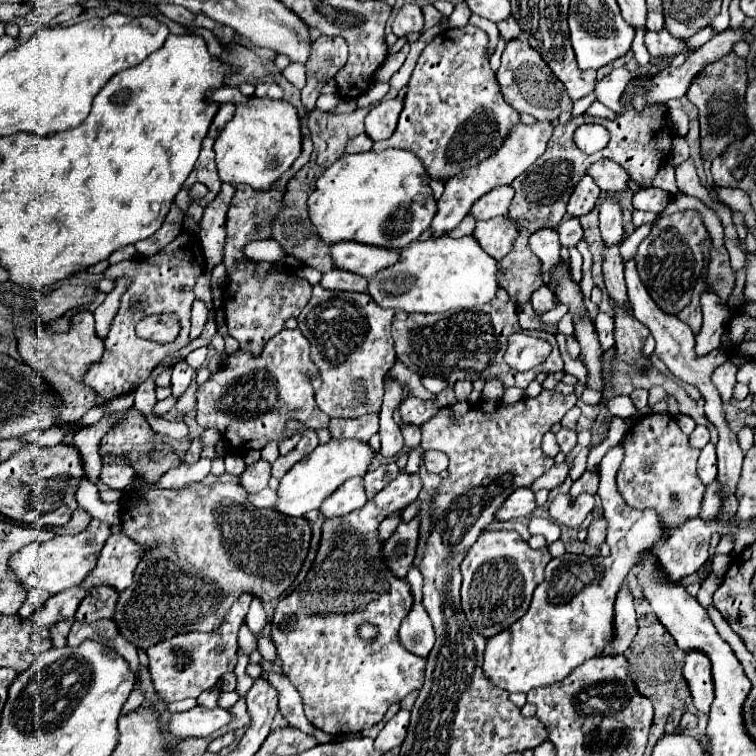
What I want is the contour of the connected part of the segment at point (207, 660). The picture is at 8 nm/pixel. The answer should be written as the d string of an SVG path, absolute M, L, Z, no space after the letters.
M242 593L238 597L238 601L230 607L230 611L224 617L224 623L212 631L212 633L184 633L184 635L176 635L172 639L160 641L156 643L156 647L148 649L148 659L150 659L150 675L154 681L154 689L156 693L164 699L164 701L180 701L186 697L198 697L202 691L216 687L218 679L224 673L234 671L236 667L236 635L238 629L248 613L252 595L250 593Z

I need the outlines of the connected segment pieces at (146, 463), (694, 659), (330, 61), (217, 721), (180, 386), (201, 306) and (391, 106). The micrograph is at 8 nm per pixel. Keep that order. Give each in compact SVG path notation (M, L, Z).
M128 409L122 415L122 419L114 423L112 429L102 437L99 454L124 455L132 463L136 477L142 477L146 483L156 483L166 473L166 469L174 469L180 465L176 451L170 445L166 445L158 435L154 435L146 417L136 409Z
M690 651L682 667L682 677L688 683L688 689L694 699L694 707L700 713L708 713L714 701L714 685L712 685L708 657L700 655L700 651Z
M322 35L312 43L308 61L306 61L306 87L302 89L302 105L306 107L306 115L314 109L314 103L320 95L320 87L328 83L336 71L346 65L348 45L342 37L326 37Z
M196 705L190 711L172 715L168 723L168 733L178 739L190 739L190 737L198 739L198 737L212 735L216 729L228 723L230 723L230 713L226 709L220 709L220 707L206 709Z
M178 361L174 365L174 371L172 371L172 383L170 383L170 389L172 389L172 397L182 397L186 387L190 385L192 381L192 375L194 375L194 369L188 367L186 361Z
M196 299L192 305L191 315L191 329L189 336L191 341L193 341L200 336L203 330L207 321L208 309L202 301Z
M398 97L390 99L390 101L380 101L366 115L366 135L372 141L388 139L396 129L400 111L402 111L402 101Z

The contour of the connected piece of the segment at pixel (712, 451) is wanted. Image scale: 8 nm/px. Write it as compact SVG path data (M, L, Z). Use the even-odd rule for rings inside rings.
M708 443L702 453L700 453L700 459L698 459L698 477L704 485L708 485L712 479L716 479L716 445L714 443Z

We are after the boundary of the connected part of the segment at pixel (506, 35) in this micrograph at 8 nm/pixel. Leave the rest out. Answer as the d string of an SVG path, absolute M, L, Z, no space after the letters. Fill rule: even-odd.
M506 19L504 23L498 23L498 29L500 29L500 37L504 41L512 41L512 39L518 39L520 37L520 27L514 19Z

